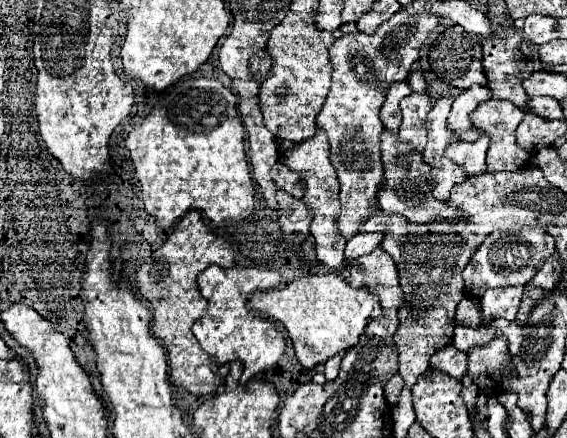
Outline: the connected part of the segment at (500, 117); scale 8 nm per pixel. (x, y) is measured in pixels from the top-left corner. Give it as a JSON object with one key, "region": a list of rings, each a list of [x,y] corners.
{"region":[[[500,99],[484,101],[470,115],[474,125],[478,125],[482,131],[486,131],[490,135],[490,149],[488,149],[488,155],[486,155],[488,171],[518,171],[518,169],[526,169],[530,165],[532,155],[516,143],[516,135],[514,135],[522,117],[524,117],[522,109],[518,109],[510,101],[500,101]]]}

